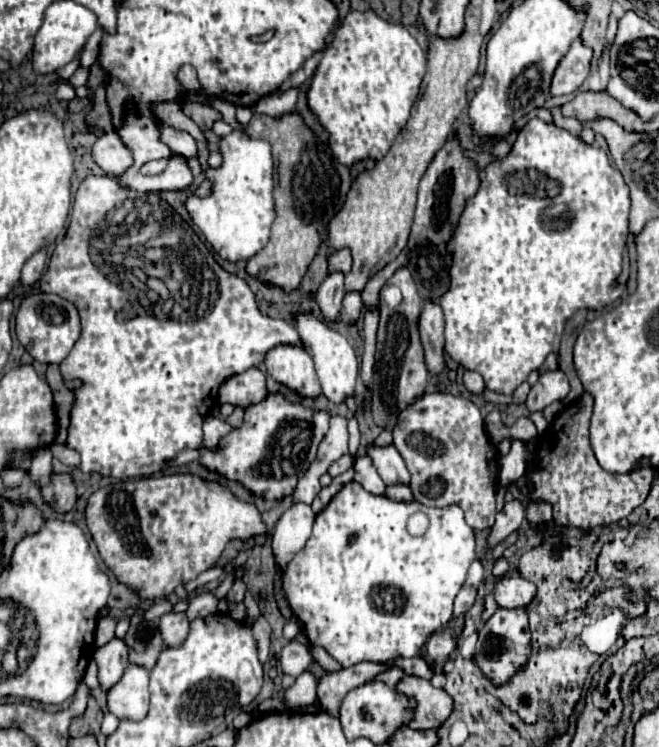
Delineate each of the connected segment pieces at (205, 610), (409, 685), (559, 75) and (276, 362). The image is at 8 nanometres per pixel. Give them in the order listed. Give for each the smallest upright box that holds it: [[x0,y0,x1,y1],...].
[[186,592,218,620],[394,676,452,730],[552,38,592,96],[264,344,322,398]]

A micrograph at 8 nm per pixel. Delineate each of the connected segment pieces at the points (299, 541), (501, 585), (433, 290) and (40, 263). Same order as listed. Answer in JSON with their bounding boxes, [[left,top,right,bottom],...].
[[272,502,314,568],[494,576,536,608],[362,130,480,306],[22,248,46,284]]

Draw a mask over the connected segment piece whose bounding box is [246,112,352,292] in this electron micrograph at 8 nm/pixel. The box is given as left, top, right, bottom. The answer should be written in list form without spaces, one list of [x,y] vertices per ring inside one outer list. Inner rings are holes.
[[[288,112],[278,118],[254,114],[246,132],[252,138],[266,138],[272,144],[274,160],[278,162],[280,188],[276,192],[276,220],[268,244],[248,260],[248,274],[282,286],[286,292],[298,288],[308,264],[318,252],[318,246],[328,236],[330,218],[342,208],[346,190],[350,188],[350,170],[340,164],[328,144],[322,144],[304,124],[298,112]]]

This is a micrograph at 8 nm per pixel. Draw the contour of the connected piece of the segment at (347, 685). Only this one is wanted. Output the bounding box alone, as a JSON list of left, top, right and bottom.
[316,662,388,716]

